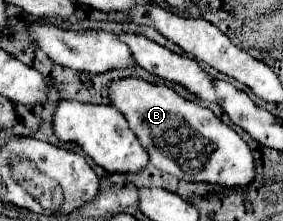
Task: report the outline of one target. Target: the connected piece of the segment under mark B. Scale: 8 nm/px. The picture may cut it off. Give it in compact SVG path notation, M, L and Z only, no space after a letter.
M136 77L110 83L110 99L152 155L150 165L160 171L190 183L218 183L230 191L246 189L254 181L256 163L248 143L196 101L182 99L166 85L152 85Z

